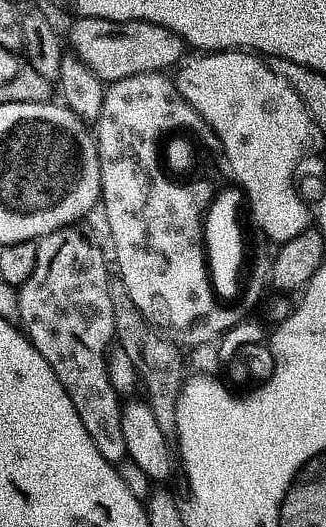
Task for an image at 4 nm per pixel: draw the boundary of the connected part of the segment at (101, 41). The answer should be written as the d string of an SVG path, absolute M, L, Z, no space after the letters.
M79 16L73 21L74 27L70 30L70 50L90 69L95 79L103 78L106 84L120 82L137 74L160 74L170 72L170 69L173 71L188 54L188 46L180 35L156 24L120 23Z

